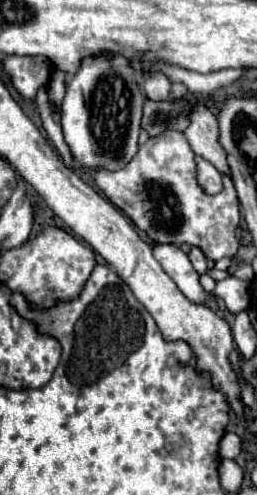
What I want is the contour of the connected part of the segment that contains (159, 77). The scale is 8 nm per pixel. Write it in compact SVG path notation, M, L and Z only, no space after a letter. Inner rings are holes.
M157 71L153 75L149 75L143 83L143 93L153 99L153 101L159 101L159 99L167 99L169 97L169 87L171 87L171 81L169 77L163 73L163 71Z

